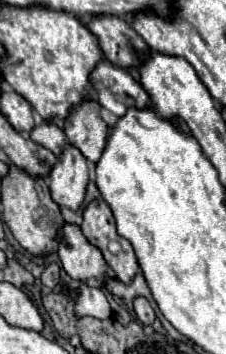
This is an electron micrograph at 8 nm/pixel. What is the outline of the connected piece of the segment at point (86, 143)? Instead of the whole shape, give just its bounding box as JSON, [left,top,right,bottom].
[63,100,107,162]

